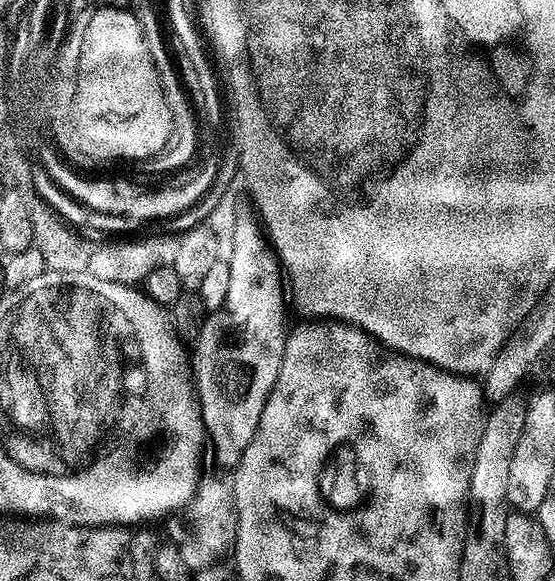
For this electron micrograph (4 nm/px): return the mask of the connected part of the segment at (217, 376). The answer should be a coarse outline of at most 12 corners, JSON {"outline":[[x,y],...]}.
{"outline":[[252,212],[191,349],[211,453],[236,467],[285,350],[283,270]]}

